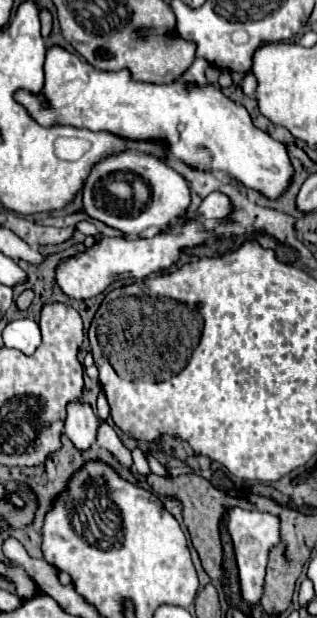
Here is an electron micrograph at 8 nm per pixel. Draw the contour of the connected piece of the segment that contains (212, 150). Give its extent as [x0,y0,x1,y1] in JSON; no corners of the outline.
[16,47,294,199]

